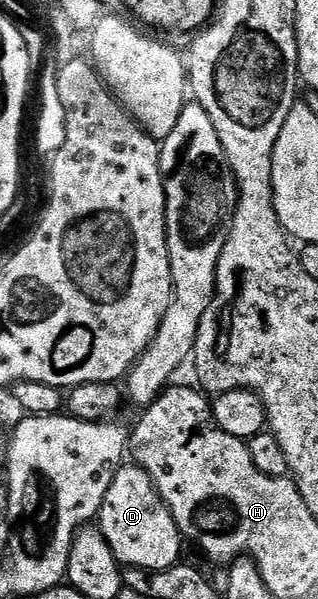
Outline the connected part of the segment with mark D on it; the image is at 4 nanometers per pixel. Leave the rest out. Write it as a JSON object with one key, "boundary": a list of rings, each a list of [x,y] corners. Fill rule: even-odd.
{"boundary":[[[121,466],[114,474],[100,507],[98,527],[121,565],[144,568],[148,572],[166,570],[181,559],[180,531],[146,470],[139,466],[128,467]]]}

